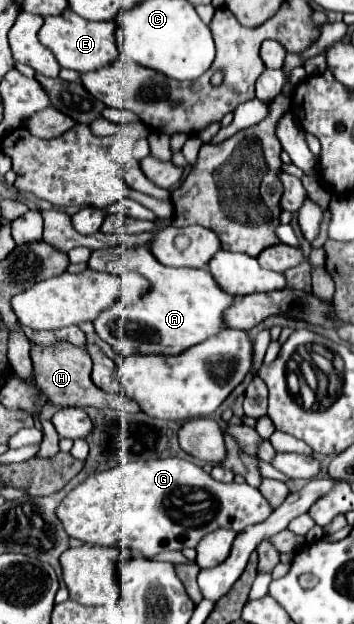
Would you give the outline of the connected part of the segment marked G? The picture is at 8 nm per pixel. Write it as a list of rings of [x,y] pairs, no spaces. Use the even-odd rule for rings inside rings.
[[[149,459],[149,461],[133,461],[119,463],[117,467],[101,473],[89,475],[83,483],[79,483],[55,509],[59,521],[63,523],[69,537],[79,539],[87,545],[103,545],[103,547],[119,547],[125,553],[141,553],[143,557],[155,557],[163,551],[181,551],[187,547],[197,547],[203,535],[223,527],[233,529],[235,533],[243,531],[253,523],[265,521],[273,507],[261,495],[259,489],[243,483],[217,483],[205,473],[201,467],[179,459]]]

